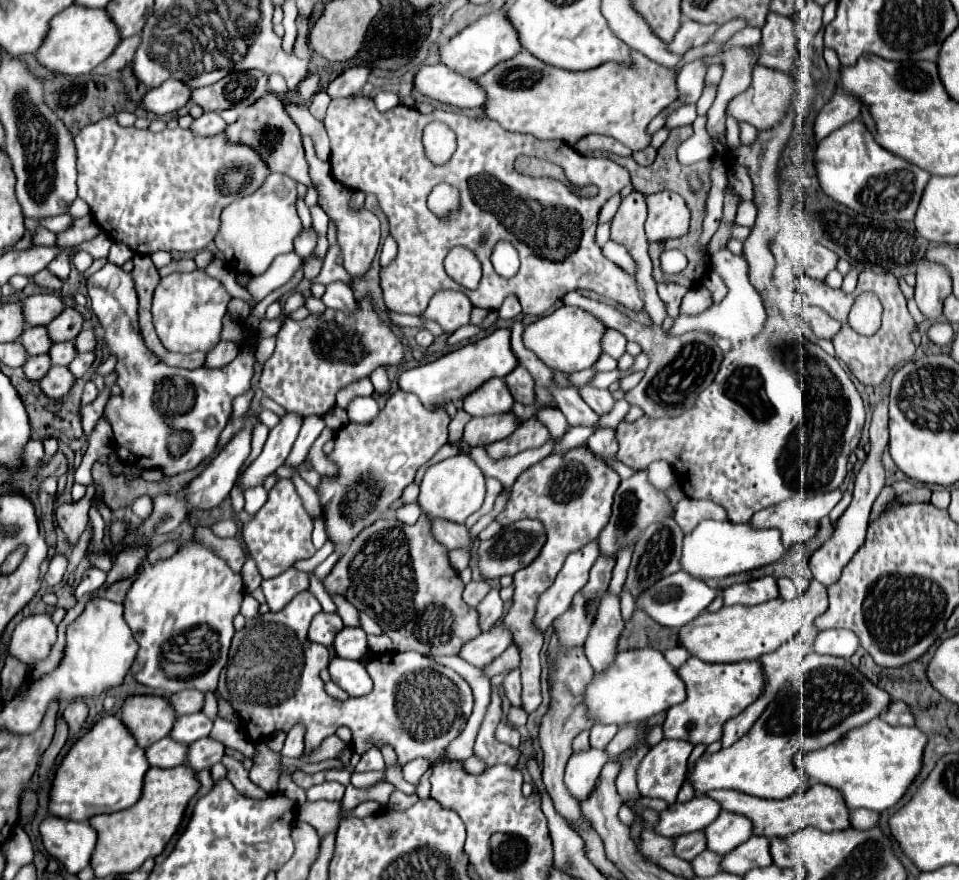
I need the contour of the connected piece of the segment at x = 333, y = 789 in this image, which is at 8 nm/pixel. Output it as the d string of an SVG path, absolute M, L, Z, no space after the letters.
M321 783L321 785L313 785L311 789L307 789L309 801L319 801L319 799L341 801L341 795L345 795L345 785L341 783Z

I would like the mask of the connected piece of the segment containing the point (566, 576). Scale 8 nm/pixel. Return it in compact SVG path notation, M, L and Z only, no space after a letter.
M597 541L587 543L579 551L573 551L567 559L563 569L557 573L553 585L541 595L539 605L537 605L537 617L535 623L541 631L545 631L555 617L563 615L569 609L569 603L573 595L585 587L589 579L589 571L593 563L599 557L599 547Z

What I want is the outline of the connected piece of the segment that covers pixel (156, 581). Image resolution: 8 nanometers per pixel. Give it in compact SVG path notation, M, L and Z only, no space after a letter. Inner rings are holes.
M191 535L179 551L169 559L159 559L155 563L149 563L147 557L139 563L135 581L131 589L125 595L125 621L129 629L133 631L135 641L139 643L139 653L135 657L135 663L131 667L131 675L153 689L163 689L167 695L187 689L193 683L193 689L199 691L215 691L219 683L219 673L227 663L231 637L235 633L233 629L233 617L239 613L241 601L243 601L245 585L241 581L241 575L231 571L231 567L215 555L215 551L195 539ZM197 629L209 629L209 635L193 635ZM171 665L187 665L193 671L169 671Z

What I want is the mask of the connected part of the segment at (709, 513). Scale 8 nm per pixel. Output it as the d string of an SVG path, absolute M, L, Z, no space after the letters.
M683 497L675 505L675 517L673 519L683 529L683 533L687 535L703 519L713 519L713 513L725 513L725 509L719 507L717 503L711 503L711 501L697 501L697 499Z

